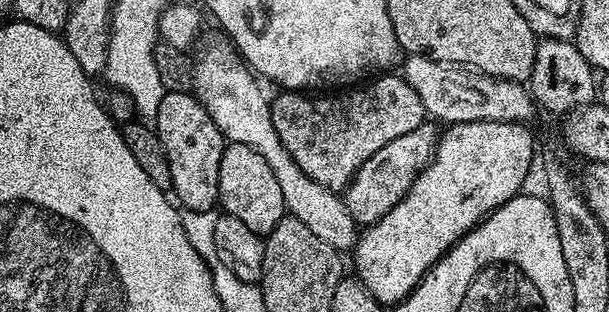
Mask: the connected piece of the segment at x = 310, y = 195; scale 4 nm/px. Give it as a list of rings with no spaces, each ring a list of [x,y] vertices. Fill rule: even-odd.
[[[232,45],[209,46],[193,67],[192,93],[201,101],[203,108],[215,120],[215,128],[225,137],[226,143],[238,142],[247,148],[255,148],[267,164],[271,164],[271,172],[275,172],[275,180],[279,180],[279,188],[283,188],[283,200],[286,211],[295,220],[300,220],[311,228],[314,236],[331,244],[338,252],[352,251],[359,237],[357,221],[345,206],[345,199],[340,193],[323,188],[323,184],[315,184],[315,180],[307,177],[291,160],[291,152],[283,148],[279,140],[279,132],[275,132],[275,124],[271,124],[269,111],[270,99],[261,91],[262,83],[258,81],[252,70],[245,65],[245,59],[237,53]]]

